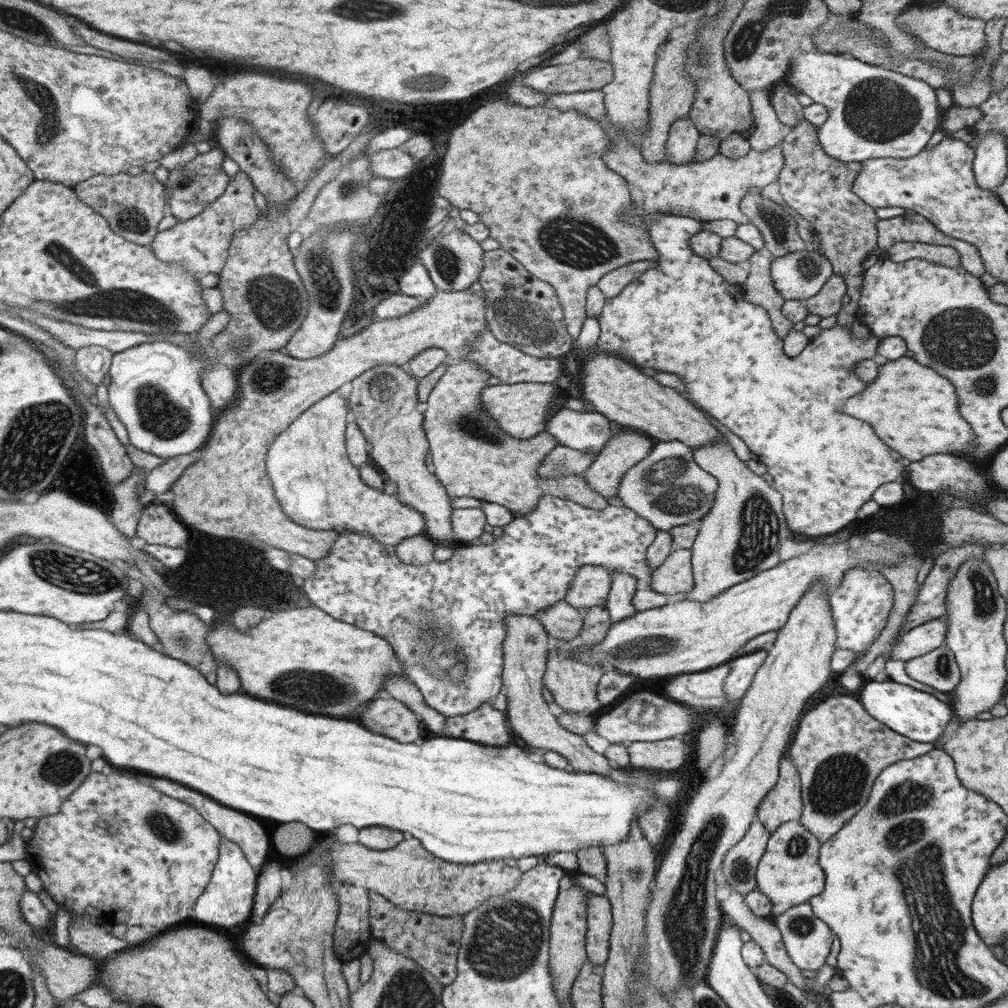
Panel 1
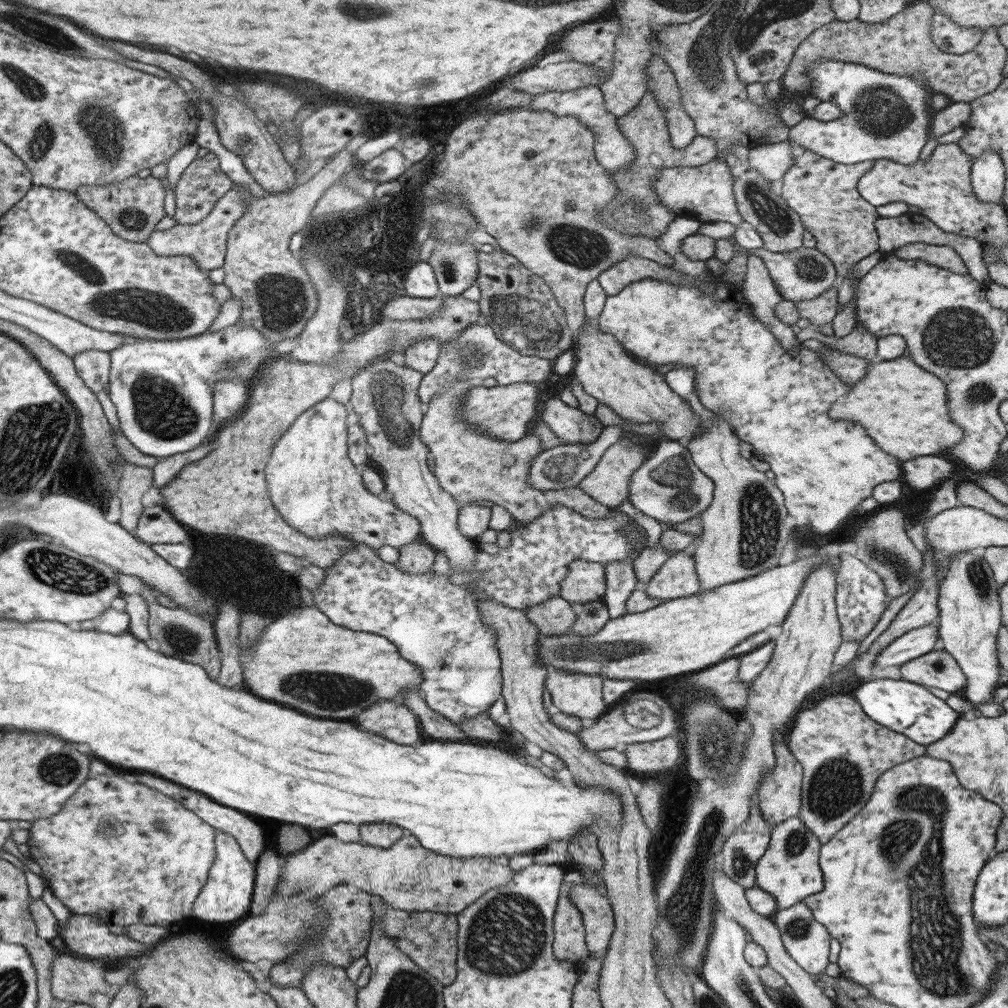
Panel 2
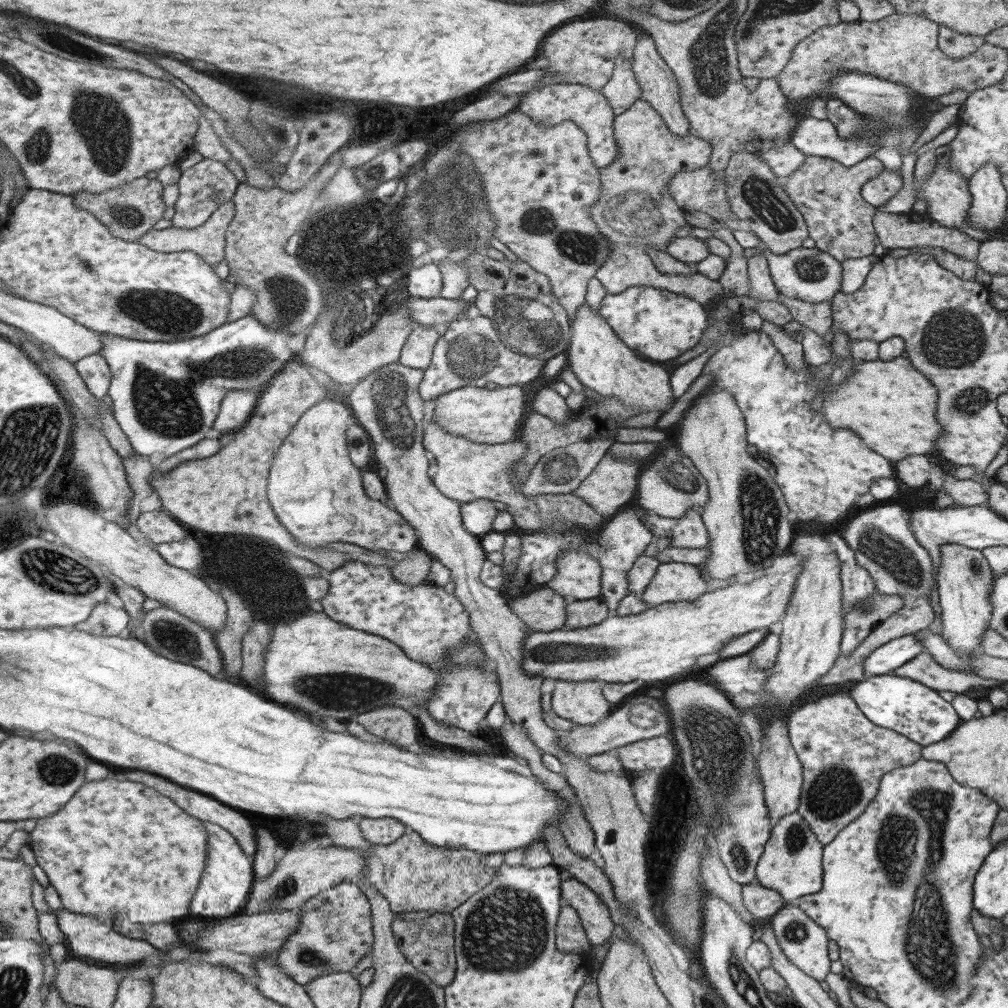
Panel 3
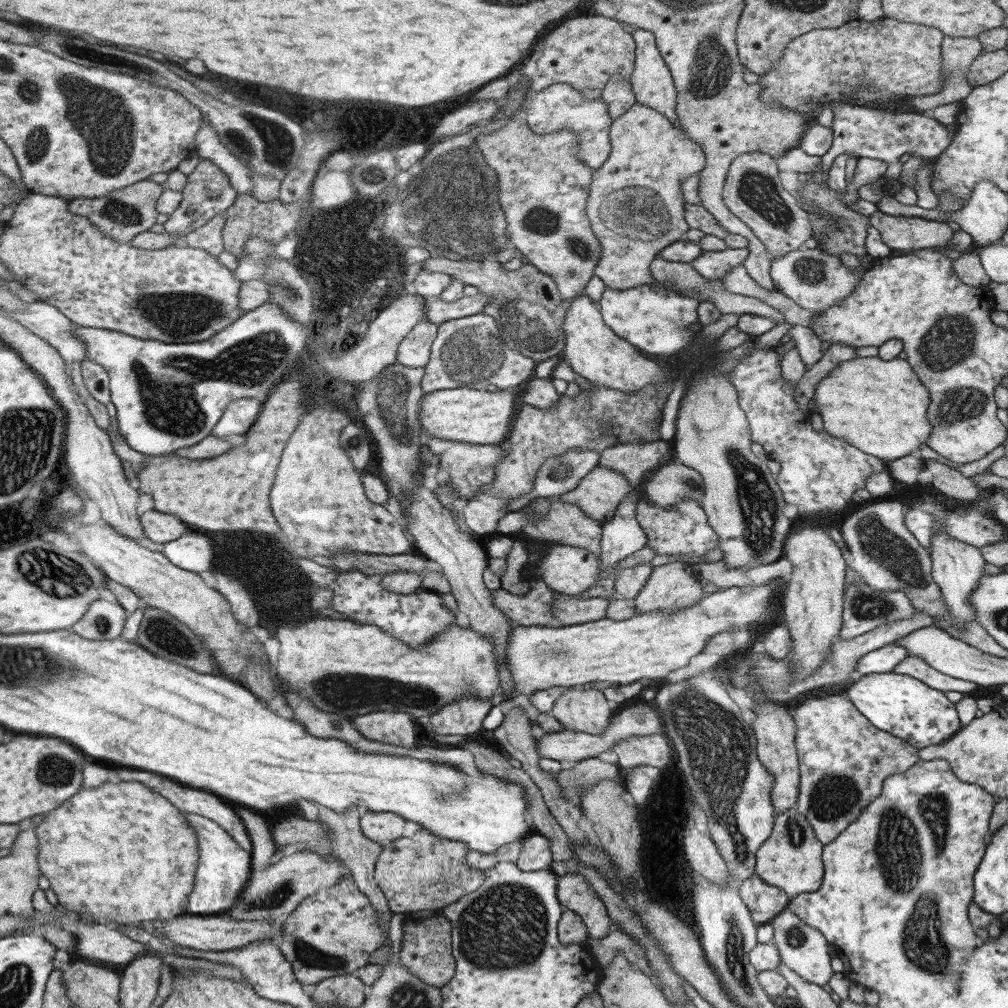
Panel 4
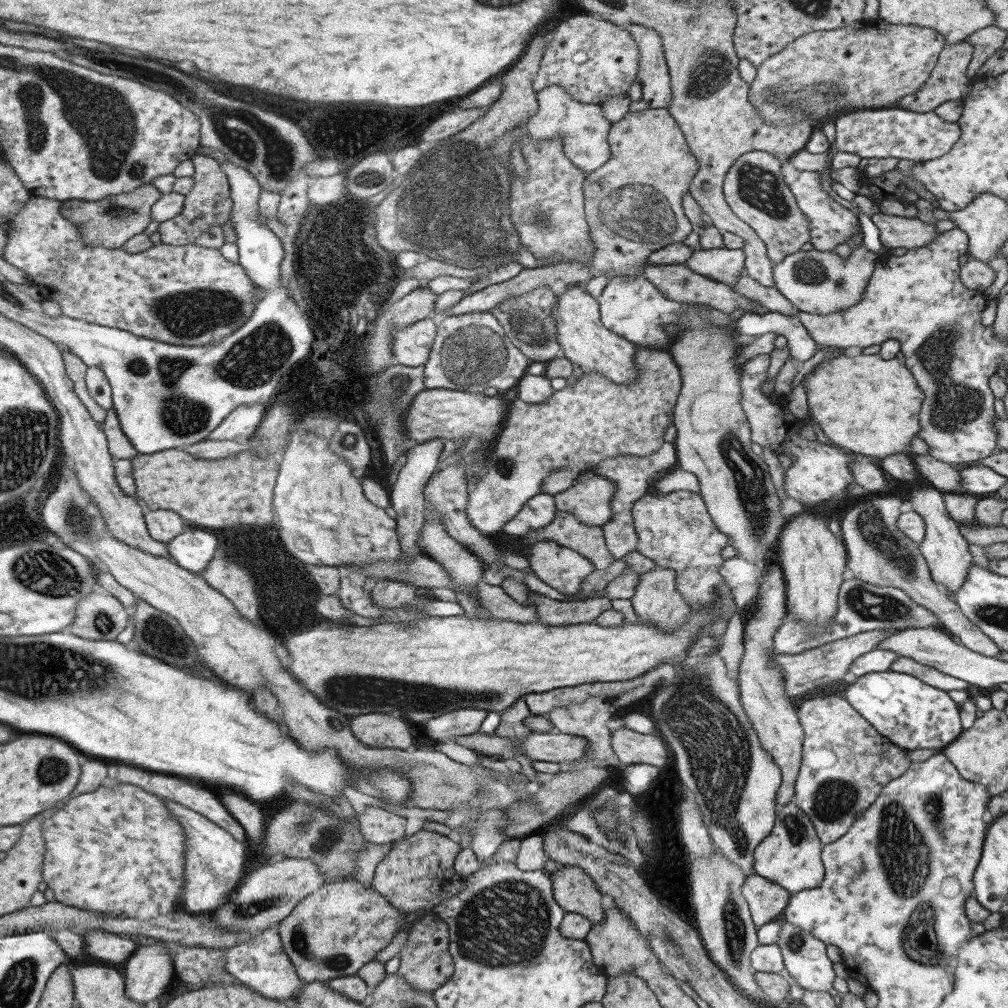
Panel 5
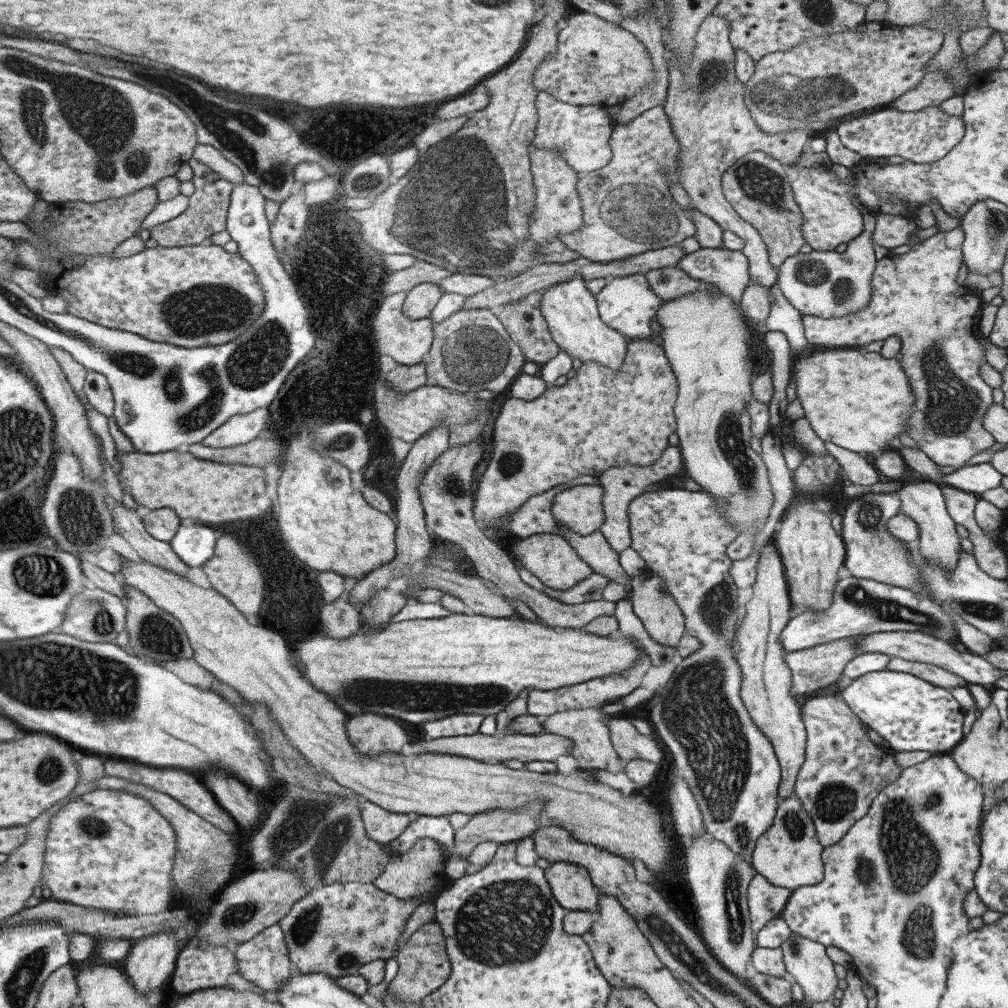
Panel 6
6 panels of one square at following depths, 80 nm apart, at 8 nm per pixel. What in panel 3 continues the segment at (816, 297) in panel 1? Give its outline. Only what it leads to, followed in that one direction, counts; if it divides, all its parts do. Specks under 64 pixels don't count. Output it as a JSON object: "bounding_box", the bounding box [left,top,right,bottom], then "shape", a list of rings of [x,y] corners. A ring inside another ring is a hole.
{"bounding_box":[774,295,831,338],"shape":[[[777,295],[774,298],[779,304],[787,307],[791,321],[795,321],[802,328],[814,331],[820,338],[830,329],[831,309],[830,301],[803,302],[787,296]]]}

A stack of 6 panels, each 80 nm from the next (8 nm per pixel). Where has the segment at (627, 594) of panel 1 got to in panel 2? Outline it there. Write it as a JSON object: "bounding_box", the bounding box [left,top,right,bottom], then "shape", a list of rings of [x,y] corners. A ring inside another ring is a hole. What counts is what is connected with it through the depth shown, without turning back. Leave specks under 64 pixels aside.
{"bounding_box":[601,561,636,618],"shape":[[[611,561],[604,566],[605,592],[601,597],[610,618],[625,614],[625,601],[635,588],[636,578],[629,561]]]}

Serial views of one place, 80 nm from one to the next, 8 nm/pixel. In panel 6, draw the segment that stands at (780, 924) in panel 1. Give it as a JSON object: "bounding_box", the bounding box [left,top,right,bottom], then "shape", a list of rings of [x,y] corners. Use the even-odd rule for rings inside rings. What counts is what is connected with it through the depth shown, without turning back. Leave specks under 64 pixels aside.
{"bounding_box":[778,932,837,1003],"shape":[[[793,932],[778,947],[782,951],[784,969],[799,984],[804,1003],[831,1000],[837,990],[833,963],[827,958],[825,947]]]}

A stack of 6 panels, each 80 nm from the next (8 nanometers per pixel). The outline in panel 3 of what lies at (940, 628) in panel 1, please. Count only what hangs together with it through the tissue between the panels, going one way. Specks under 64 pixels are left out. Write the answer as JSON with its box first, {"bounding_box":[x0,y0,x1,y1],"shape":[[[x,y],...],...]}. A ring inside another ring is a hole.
{"bounding_box":[863,634,923,676],"shape":[[[914,634],[890,640],[870,652],[863,661],[863,671],[867,676],[885,675],[885,672],[902,666],[905,661],[911,660],[911,657],[923,650]]]}

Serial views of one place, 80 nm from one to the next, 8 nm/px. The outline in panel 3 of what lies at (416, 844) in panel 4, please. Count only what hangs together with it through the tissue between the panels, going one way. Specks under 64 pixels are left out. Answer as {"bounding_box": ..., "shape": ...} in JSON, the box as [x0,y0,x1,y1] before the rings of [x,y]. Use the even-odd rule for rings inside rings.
{"bounding_box":[239,832,496,915],"shape":[[[416,832],[403,834],[388,845],[372,845],[370,850],[362,852],[356,848],[333,846],[319,846],[317,836],[313,841],[298,850],[285,851],[284,856],[276,863],[275,868],[267,878],[254,879],[246,900],[245,908],[239,914],[249,915],[268,910],[299,909],[308,898],[339,884],[342,880],[357,886],[371,886],[379,891],[387,900],[392,913],[416,913],[419,911],[437,911],[449,913],[462,902],[483,888],[496,875],[496,868],[487,867],[479,861],[477,852],[467,849],[448,849],[447,847],[433,846],[425,842]]]}

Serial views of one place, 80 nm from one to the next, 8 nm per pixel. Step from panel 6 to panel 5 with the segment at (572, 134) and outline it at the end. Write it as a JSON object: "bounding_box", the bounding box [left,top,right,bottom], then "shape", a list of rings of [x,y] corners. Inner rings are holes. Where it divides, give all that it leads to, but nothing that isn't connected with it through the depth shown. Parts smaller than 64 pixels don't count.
{"bounding_box":[523,85,610,173],"shape":[[[551,85],[535,92],[536,113],[528,118],[523,128],[531,140],[560,138],[563,152],[573,166],[585,173],[598,169],[609,157],[608,132],[610,122],[603,116],[601,104],[573,100],[569,91]]]}

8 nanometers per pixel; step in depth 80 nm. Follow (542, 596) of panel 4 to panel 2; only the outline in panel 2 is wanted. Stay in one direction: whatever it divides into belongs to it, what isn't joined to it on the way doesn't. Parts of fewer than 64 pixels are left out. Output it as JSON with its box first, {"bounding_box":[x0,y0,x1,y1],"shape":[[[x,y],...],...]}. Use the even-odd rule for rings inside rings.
{"bounding_box":[523,595,576,636],"shape":[[[559,595],[550,596],[546,601],[525,607],[523,611],[527,620],[545,636],[571,633],[570,626],[576,615],[573,605]]]}

